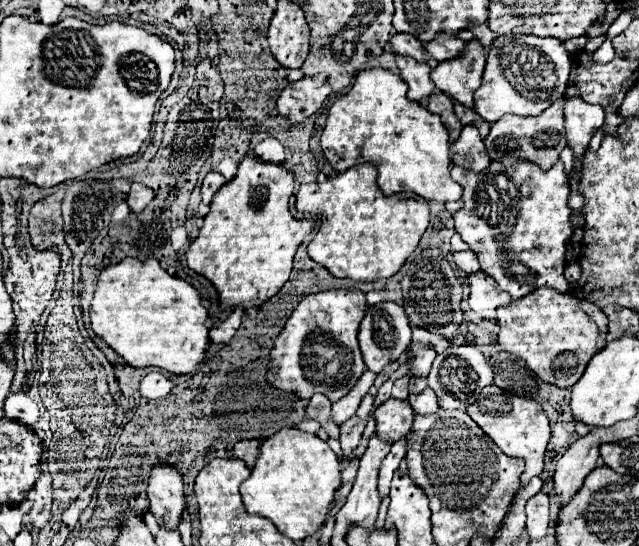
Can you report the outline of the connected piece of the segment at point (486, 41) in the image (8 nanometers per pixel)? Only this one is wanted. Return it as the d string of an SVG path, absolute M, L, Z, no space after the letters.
M484 22L484 24L480 24L480 26L470 24L470 26L468 26L468 30L470 30L470 32L472 32L472 34L474 34L474 36L476 36L476 38L486 46L486 48L488 48L488 46L492 44L492 40L496 38L496 34L492 34L492 30L488 28L488 24L486 24L486 22Z

